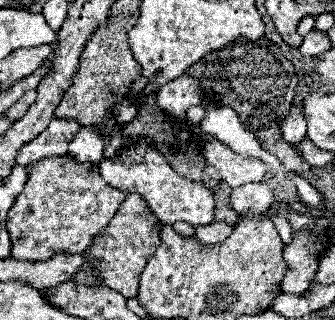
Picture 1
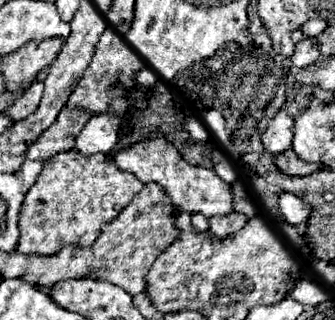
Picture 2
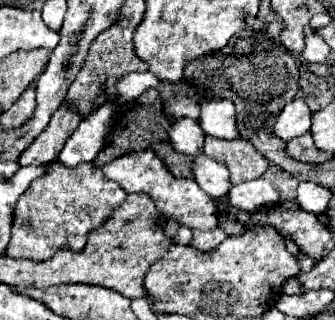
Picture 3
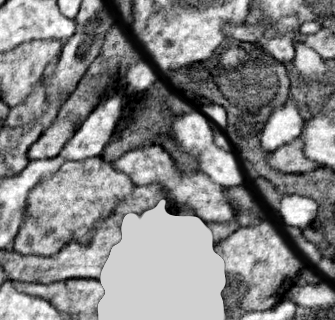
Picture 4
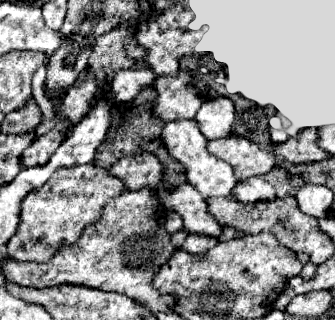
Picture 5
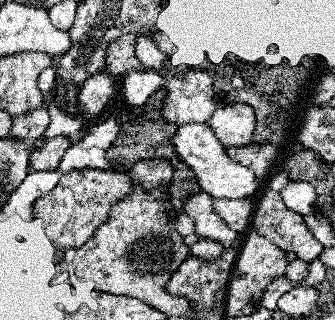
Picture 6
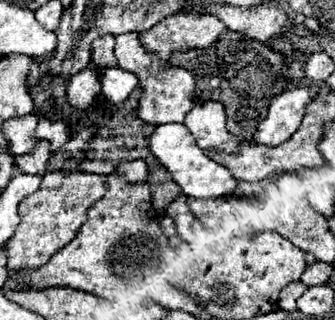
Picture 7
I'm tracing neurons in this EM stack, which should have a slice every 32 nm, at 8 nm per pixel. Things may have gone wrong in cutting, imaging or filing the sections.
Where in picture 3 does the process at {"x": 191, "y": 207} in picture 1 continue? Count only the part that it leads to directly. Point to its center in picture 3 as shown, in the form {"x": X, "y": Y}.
{"x": 144, "y": 172}

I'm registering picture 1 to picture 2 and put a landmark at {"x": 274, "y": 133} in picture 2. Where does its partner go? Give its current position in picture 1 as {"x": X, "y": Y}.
{"x": 289, "y": 122}

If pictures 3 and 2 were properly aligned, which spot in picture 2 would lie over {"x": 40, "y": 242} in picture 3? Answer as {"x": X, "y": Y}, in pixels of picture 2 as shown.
{"x": 50, "y": 235}

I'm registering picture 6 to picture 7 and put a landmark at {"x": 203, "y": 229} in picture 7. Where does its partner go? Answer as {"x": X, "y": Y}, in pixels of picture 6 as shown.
{"x": 221, "y": 226}

